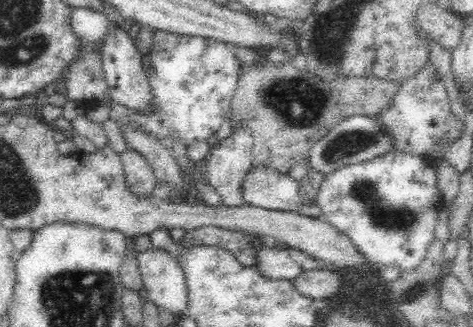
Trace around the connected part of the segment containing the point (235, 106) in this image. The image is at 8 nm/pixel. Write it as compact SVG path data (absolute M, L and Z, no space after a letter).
M286 60L284 64L278 66L269 66L266 63L266 66L257 66L255 62L253 65L253 70L249 70L249 72L245 72L244 70L240 73L240 78L238 80L238 85L236 91L234 92L231 104L231 130L248 130L250 134L250 138L253 138L253 148L251 148L252 156L252 167L269 167L273 168L275 171L279 171L281 174L285 175L289 172L289 168L294 166L299 162L304 156L308 154L310 150L311 143L314 141L318 141L320 138L323 138L334 126L337 126L342 120L349 118L349 116L355 116L355 114L363 115L363 116L374 116L375 113L385 108L387 104L389 104L389 100L393 97L393 94L398 90L398 84L395 82L391 82L390 80L383 80L381 78L377 78L375 76L361 76L361 78L357 78L356 76L344 76L341 73L337 73L331 80L323 79L319 80L319 77L316 76L316 73L311 73L298 70L291 66L290 62Z

